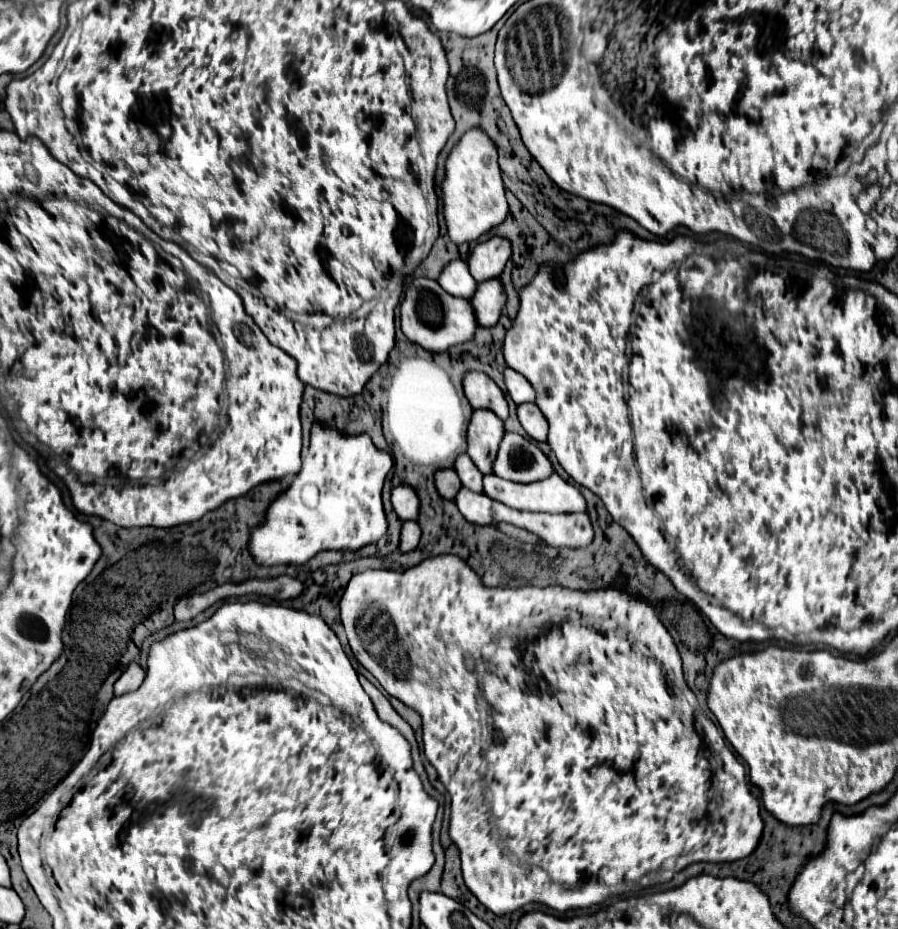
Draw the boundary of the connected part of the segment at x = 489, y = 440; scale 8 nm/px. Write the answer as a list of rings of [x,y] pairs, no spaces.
[[[476,409],[468,427],[468,455],[474,465],[484,473],[494,473],[492,463],[504,437],[504,423],[488,409]]]

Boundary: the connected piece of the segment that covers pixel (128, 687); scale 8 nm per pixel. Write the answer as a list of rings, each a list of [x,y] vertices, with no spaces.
[[[130,663],[128,669],[120,675],[120,679],[114,683],[114,695],[124,695],[130,691],[136,691],[144,679],[144,671],[138,663]]]

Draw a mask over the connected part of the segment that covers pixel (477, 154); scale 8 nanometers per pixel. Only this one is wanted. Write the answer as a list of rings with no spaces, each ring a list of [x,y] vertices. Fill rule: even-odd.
[[[480,127],[466,131],[448,155],[446,177],[442,183],[442,201],[448,233],[454,243],[470,243],[504,221],[508,213],[508,203],[498,165],[498,151],[492,139],[488,139],[488,135],[480,131]]]

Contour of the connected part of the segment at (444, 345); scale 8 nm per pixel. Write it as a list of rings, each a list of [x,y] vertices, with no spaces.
[[[418,277],[410,283],[406,297],[400,305],[400,325],[404,335],[412,343],[418,343],[434,353],[442,353],[454,345],[472,341],[476,331],[480,329],[480,325],[476,325],[476,311],[470,299],[448,295],[448,291],[444,291],[438,281],[428,277]]]

